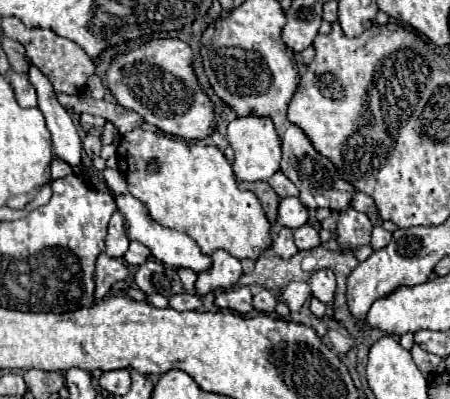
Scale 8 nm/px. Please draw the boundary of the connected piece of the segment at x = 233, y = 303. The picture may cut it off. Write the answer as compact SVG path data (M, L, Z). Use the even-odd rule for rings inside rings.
M243 286L243 288L231 288L231 290L219 292L215 298L215 304L221 310L233 310L239 314L249 314L253 310L251 298L253 298L251 290L247 286Z

